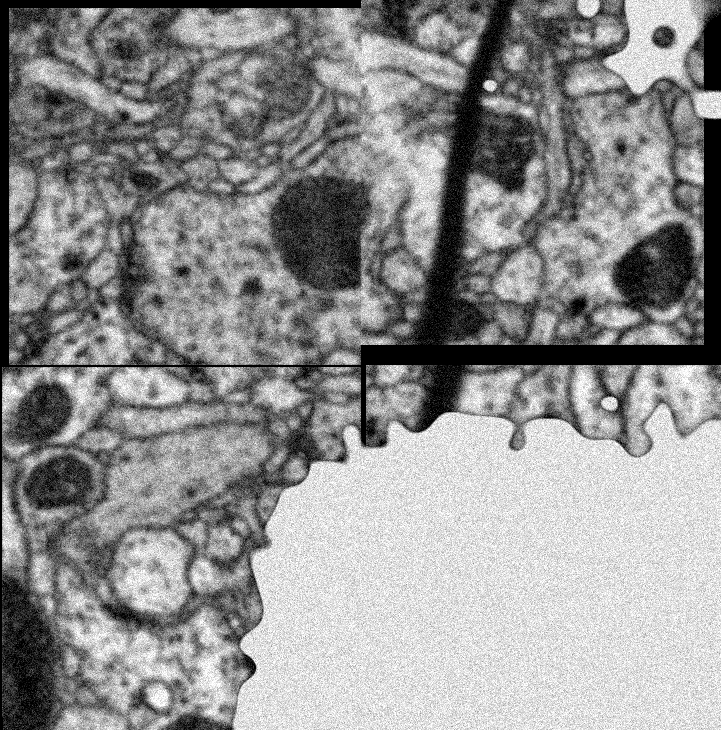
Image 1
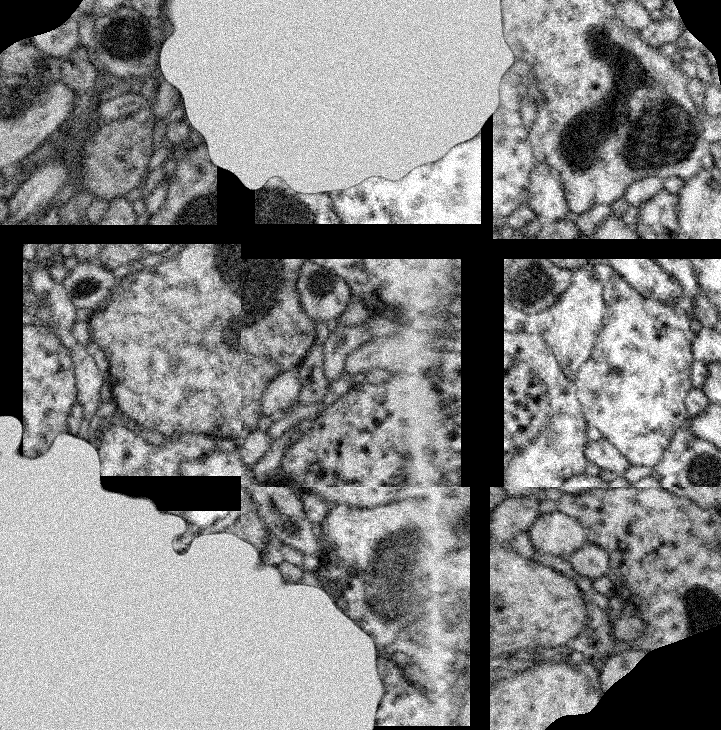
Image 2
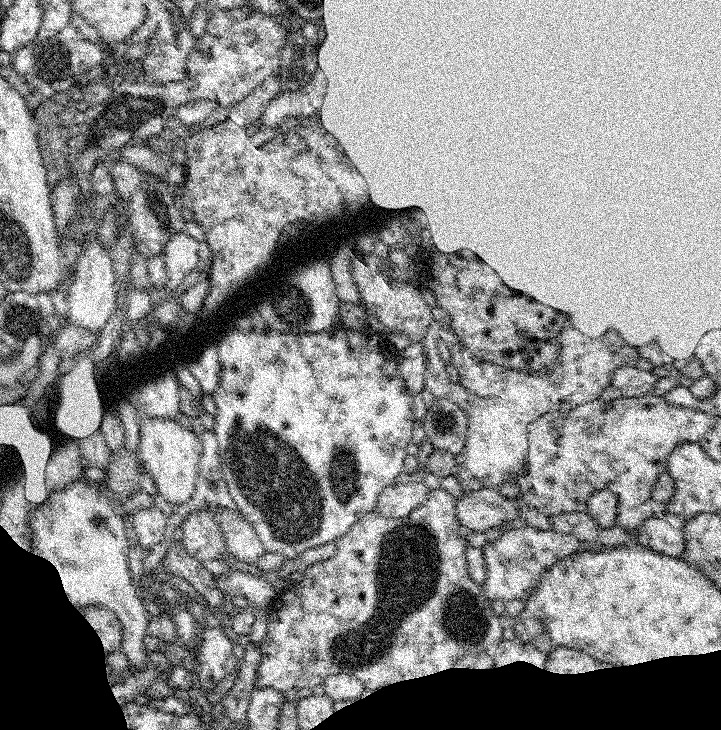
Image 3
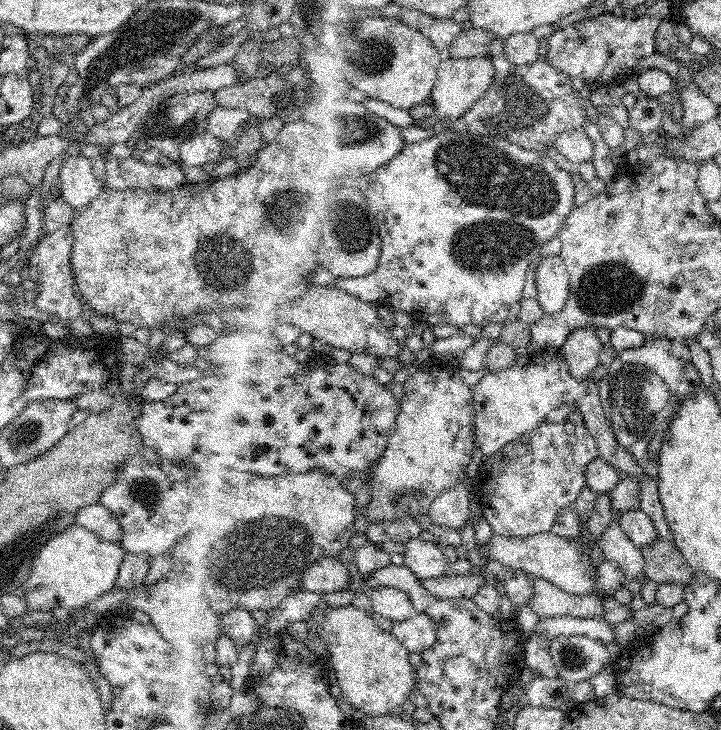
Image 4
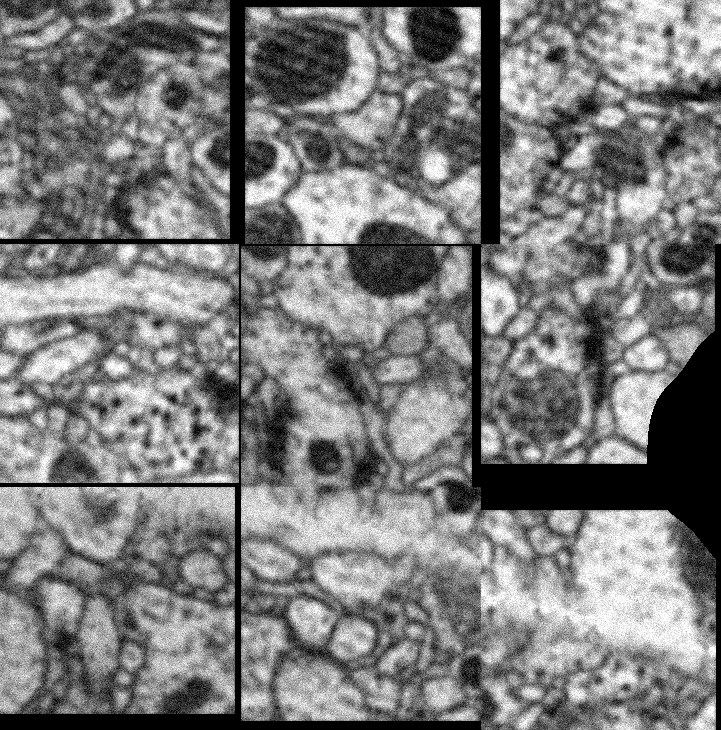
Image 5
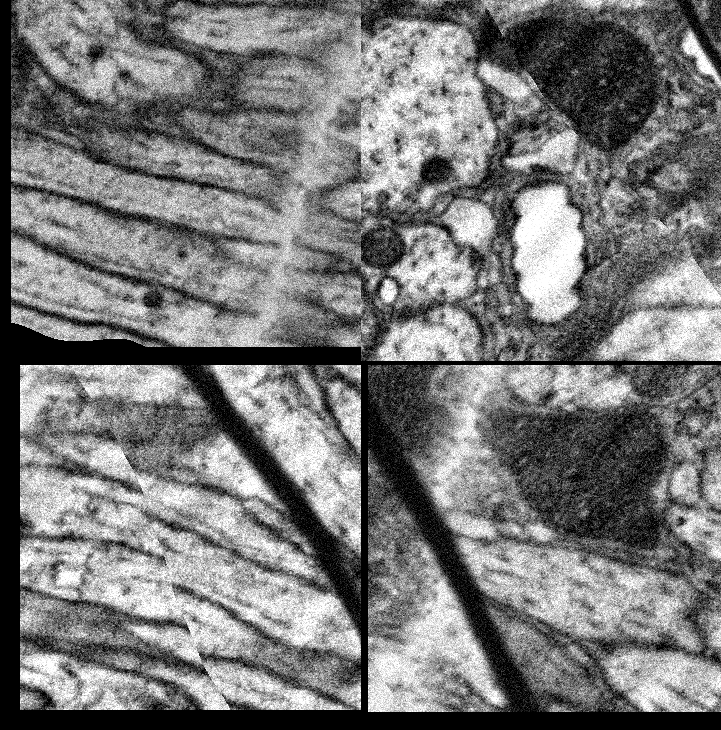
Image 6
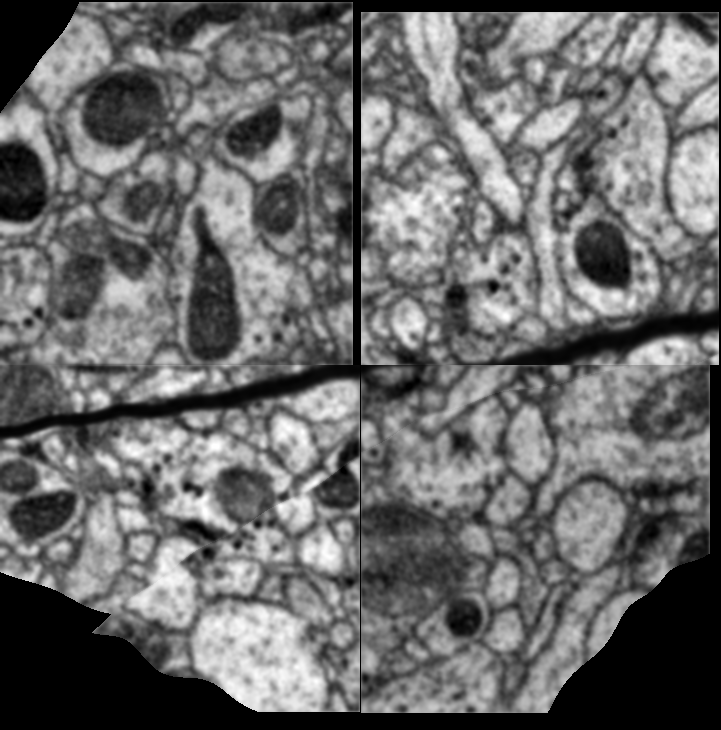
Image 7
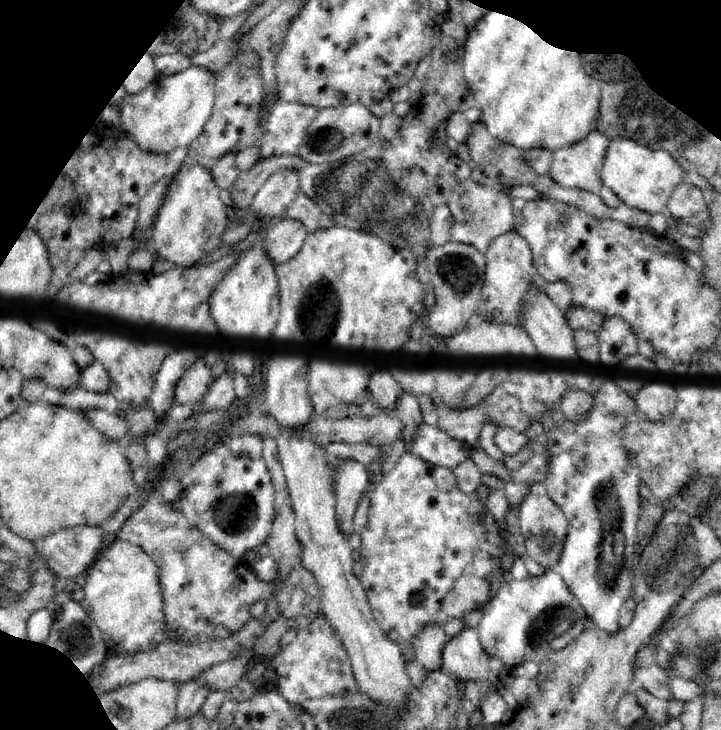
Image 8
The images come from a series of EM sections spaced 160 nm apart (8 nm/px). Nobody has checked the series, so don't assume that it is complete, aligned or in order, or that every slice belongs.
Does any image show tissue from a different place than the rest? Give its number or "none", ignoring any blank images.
6

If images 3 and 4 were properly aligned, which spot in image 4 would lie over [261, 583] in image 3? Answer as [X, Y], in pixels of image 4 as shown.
[606, 138]

